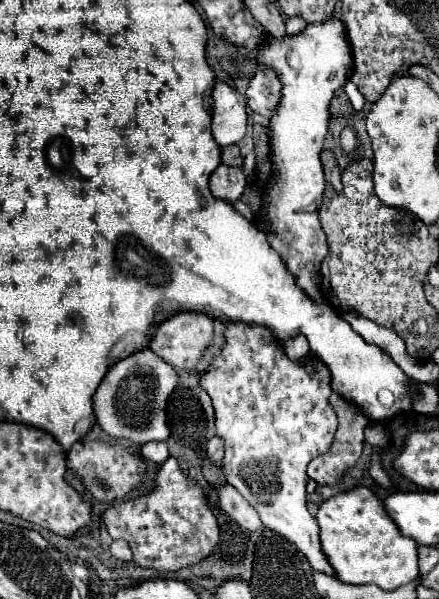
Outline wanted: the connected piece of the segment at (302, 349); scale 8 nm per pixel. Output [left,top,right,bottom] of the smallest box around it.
[285,335,309,365]

